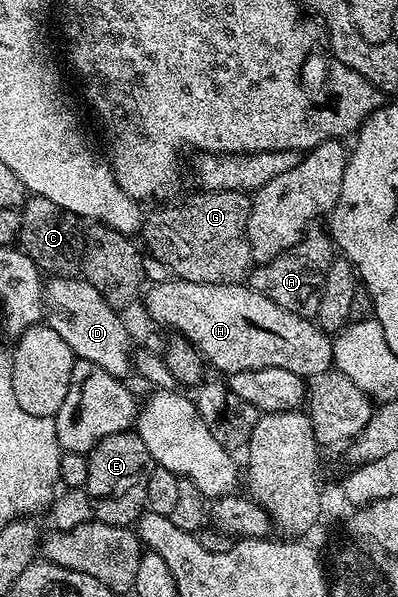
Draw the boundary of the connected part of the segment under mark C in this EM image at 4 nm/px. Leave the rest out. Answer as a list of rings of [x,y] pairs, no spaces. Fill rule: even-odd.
[[[29,196],[20,210],[19,248],[45,274],[52,277],[76,277],[81,272],[80,260],[84,254],[84,234],[81,218],[58,207],[51,199]]]

